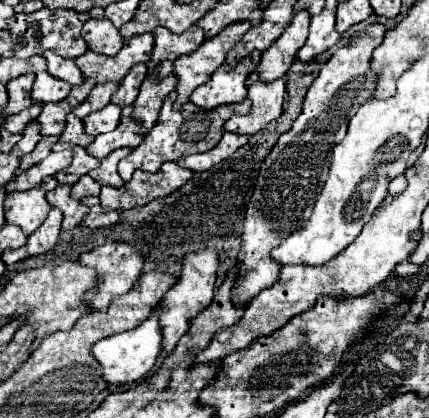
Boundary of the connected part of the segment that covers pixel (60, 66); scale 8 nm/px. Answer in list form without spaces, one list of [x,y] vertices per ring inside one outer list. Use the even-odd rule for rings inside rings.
[[[43,53],[47,57],[47,71],[53,75],[53,77],[59,77],[63,81],[69,81],[71,85],[79,85],[85,81],[85,77],[79,73],[79,67],[75,65],[75,59],[63,59],[59,57],[57,53]]]

